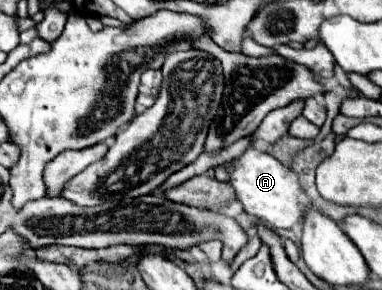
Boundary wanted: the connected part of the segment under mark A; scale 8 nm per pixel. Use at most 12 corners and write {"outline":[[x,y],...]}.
{"outline":[[250,146],[226,164],[244,212],[294,228],[312,206],[298,176]]}

